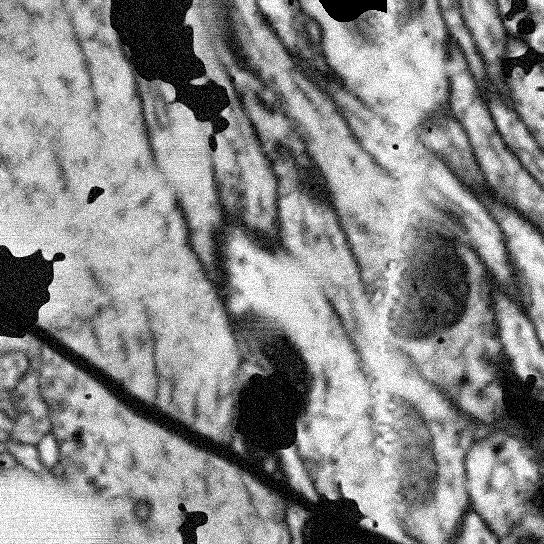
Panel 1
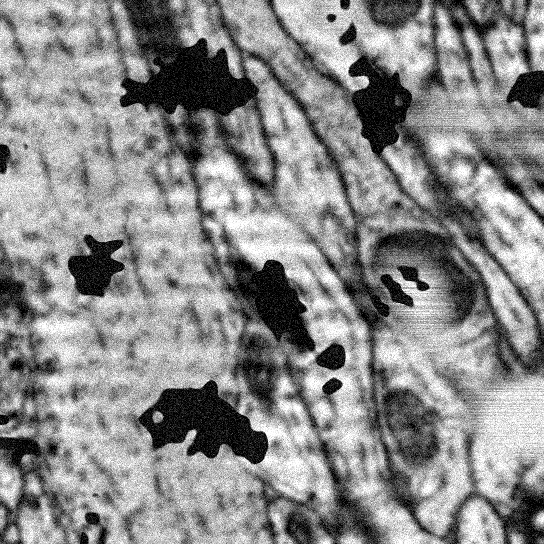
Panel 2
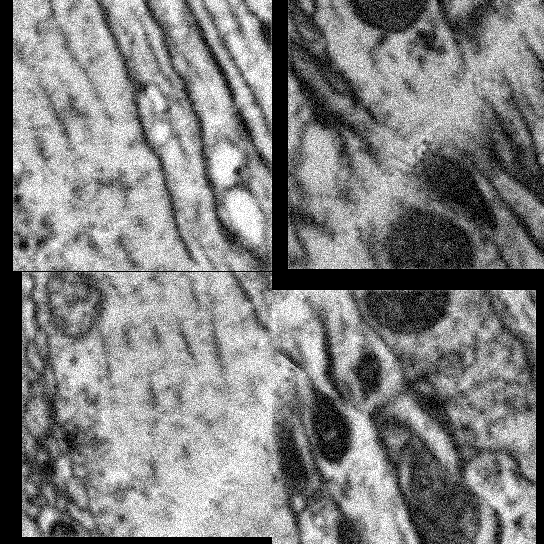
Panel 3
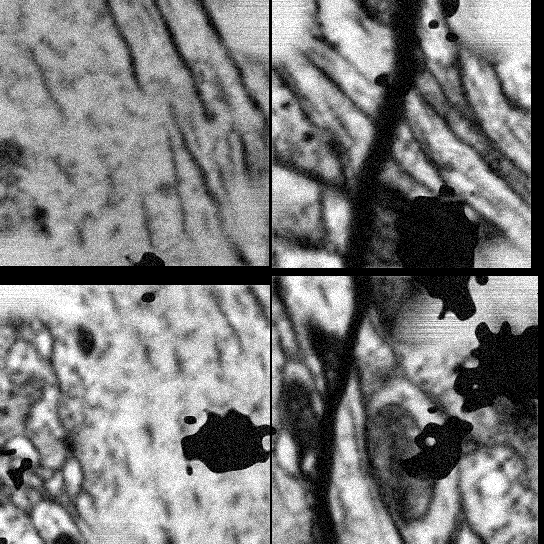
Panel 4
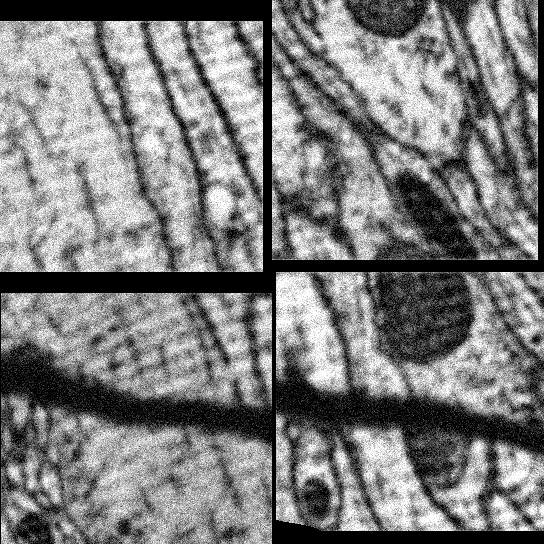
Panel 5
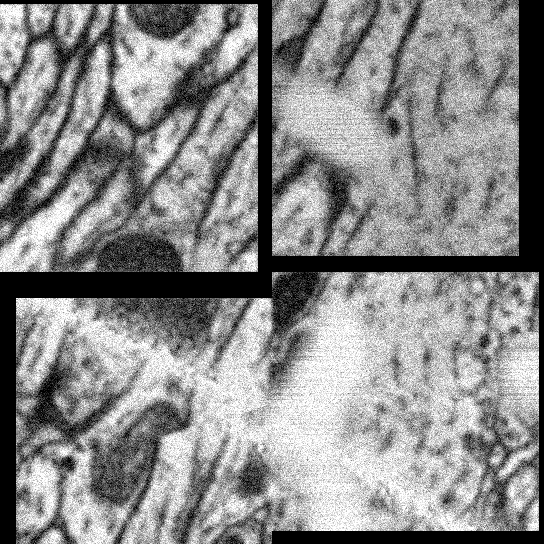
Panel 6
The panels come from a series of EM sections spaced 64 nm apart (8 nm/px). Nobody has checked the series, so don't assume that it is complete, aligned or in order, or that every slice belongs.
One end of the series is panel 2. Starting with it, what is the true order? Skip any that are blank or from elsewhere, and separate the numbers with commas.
2, 6, 1, 4, 5, 3

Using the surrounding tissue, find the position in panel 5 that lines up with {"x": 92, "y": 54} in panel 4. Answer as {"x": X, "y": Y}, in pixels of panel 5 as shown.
{"x": 89, "y": 103}

